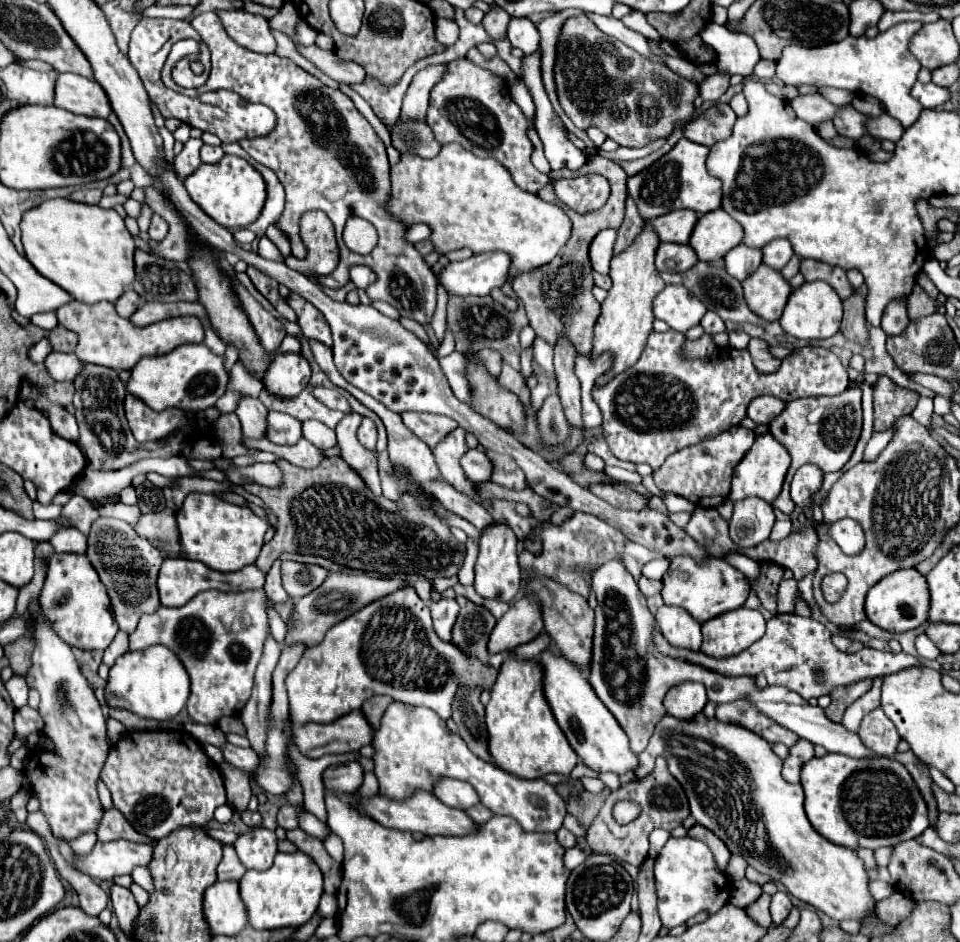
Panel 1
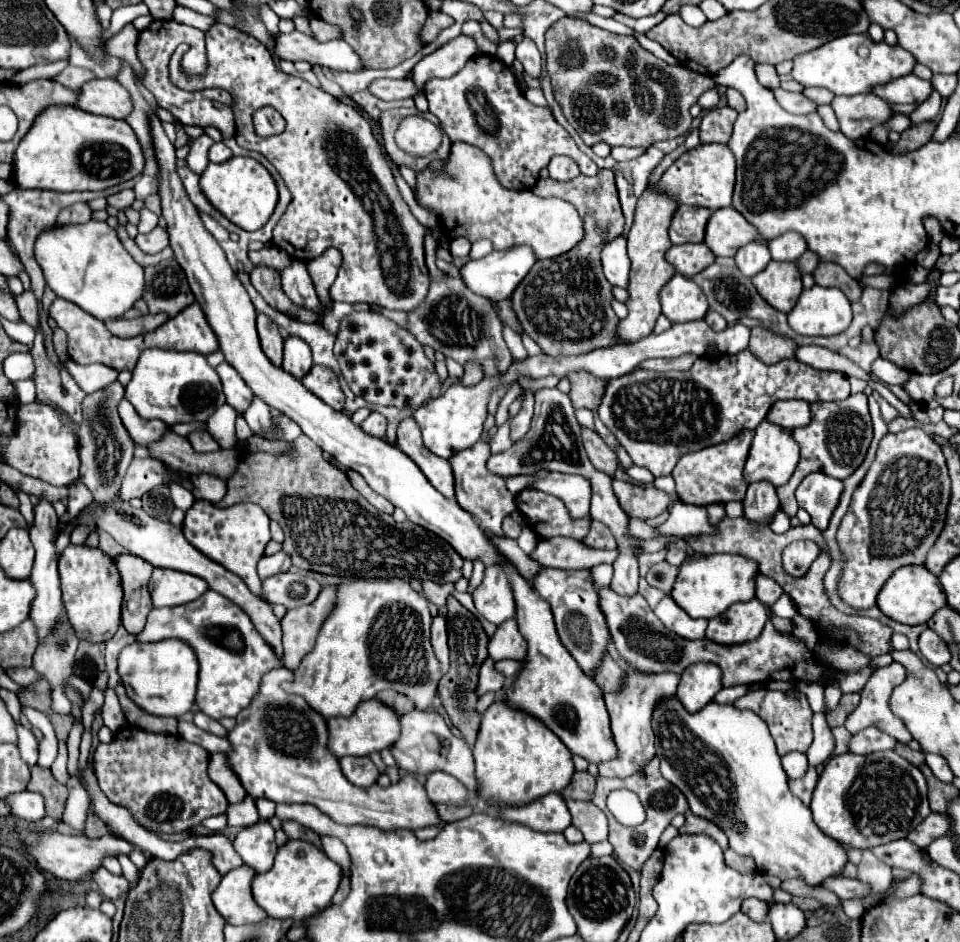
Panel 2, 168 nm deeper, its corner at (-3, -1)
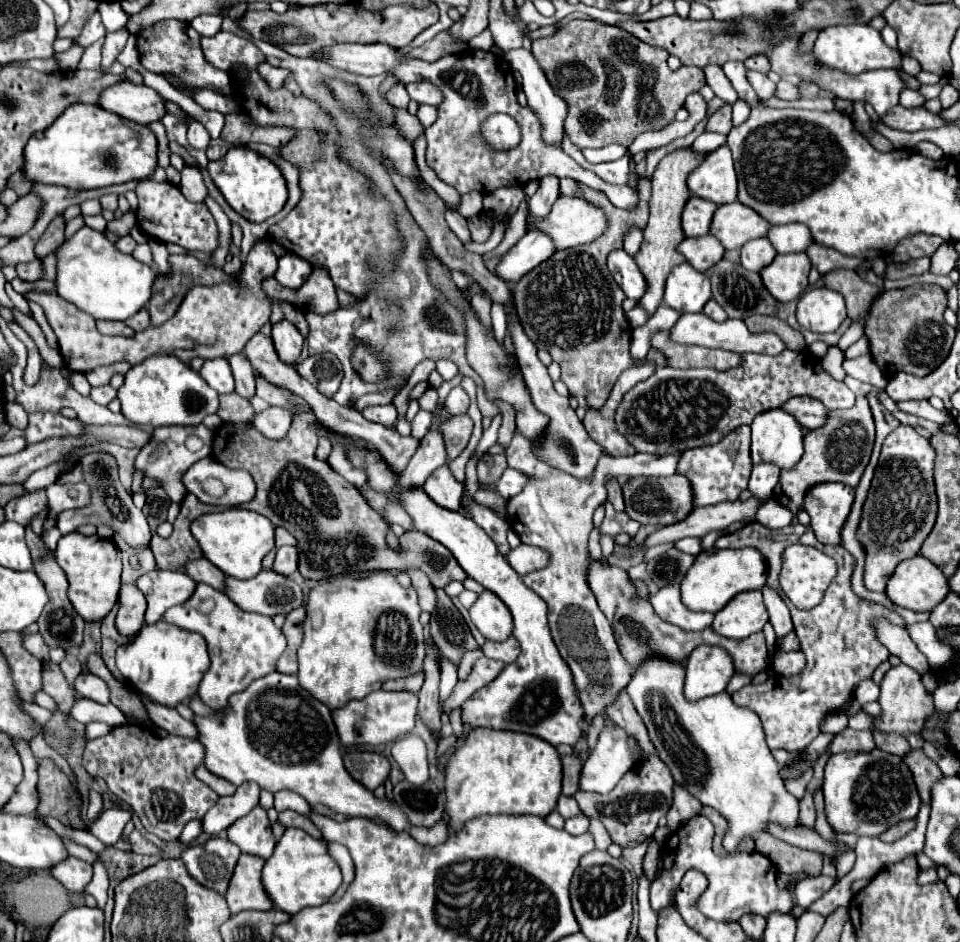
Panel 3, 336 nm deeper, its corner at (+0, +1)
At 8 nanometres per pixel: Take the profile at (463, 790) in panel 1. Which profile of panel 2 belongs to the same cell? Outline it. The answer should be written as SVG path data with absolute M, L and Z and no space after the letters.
M432 772L426 776L426 792L432 802L444 802L454 806L462 806L470 798L468 790L458 780L444 772Z

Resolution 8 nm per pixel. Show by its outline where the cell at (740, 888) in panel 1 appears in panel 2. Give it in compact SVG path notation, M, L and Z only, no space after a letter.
M748 898L746 902L742 902L742 912L754 922L764 922L768 914L768 904L760 902L758 898Z

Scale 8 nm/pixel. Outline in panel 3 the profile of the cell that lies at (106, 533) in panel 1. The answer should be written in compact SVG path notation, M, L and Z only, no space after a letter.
M123 584L121 594L119 594L119 612L115 626L119 634L133 638L139 628L145 624L145 596L135 584Z

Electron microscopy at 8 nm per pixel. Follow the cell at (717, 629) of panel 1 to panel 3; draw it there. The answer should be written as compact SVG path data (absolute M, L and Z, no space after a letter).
M753 590L753 592L741 592L741 594L737 594L723 610L719 610L715 614L715 620L713 620L711 628L715 632L719 632L721 636L725 636L725 638L747 638L753 632L763 630L763 624L767 620L769 620L769 616L767 616L767 610L765 610L761 592L759 590Z

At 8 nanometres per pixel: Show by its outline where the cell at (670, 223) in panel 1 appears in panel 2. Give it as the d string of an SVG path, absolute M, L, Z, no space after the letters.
M678 206L672 226L670 226L670 240L672 244L686 244L686 242L704 242L706 222L712 210L694 208L694 206Z

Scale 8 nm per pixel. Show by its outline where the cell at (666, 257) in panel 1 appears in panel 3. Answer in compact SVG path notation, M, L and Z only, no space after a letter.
M707 234L707 236L699 236L699 238L685 238L679 246L677 252L685 256L685 260L699 272L705 272L707 268L711 268L713 264L717 264L723 258L725 248L721 246L721 254L719 254L719 240L715 240L715 236Z

